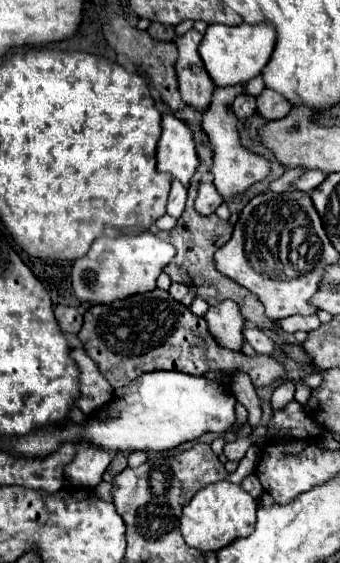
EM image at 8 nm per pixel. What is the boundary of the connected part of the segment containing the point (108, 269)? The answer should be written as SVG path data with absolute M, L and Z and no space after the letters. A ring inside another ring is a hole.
M150 230L140 234L120 234L116 238L96 238L86 256L74 262L72 288L80 300L108 304L118 298L126 298L138 292L156 288L156 278L162 268L174 258L176 250Z

